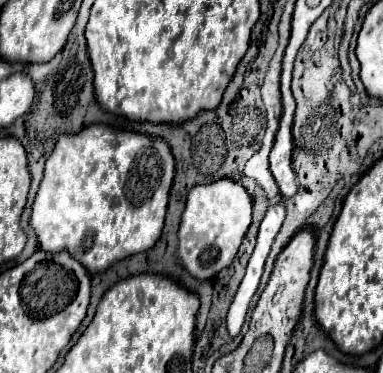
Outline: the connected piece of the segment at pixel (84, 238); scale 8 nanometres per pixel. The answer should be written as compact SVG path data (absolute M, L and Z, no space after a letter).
M91 123L75 135L61 135L45 163L43 181L31 213L31 227L37 233L39 247L49 253L67 249L89 273L105 271L115 261L147 251L149 245L155 245L163 229L173 175L175 161L161 137L117 131L103 123Z

